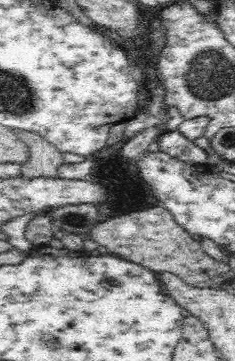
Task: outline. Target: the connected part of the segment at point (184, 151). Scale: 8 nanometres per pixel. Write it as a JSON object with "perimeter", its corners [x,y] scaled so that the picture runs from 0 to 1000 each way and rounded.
{"perimeter":[[[757,360],[694,363],[668,393],[681,418],[728,429],[740,440],[830,457],[881,454],[877,421]]]}

